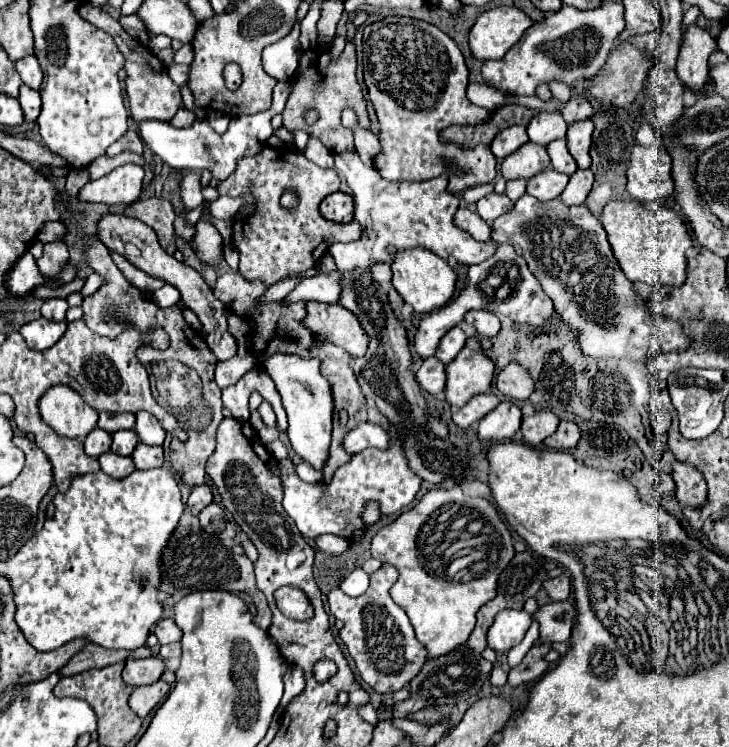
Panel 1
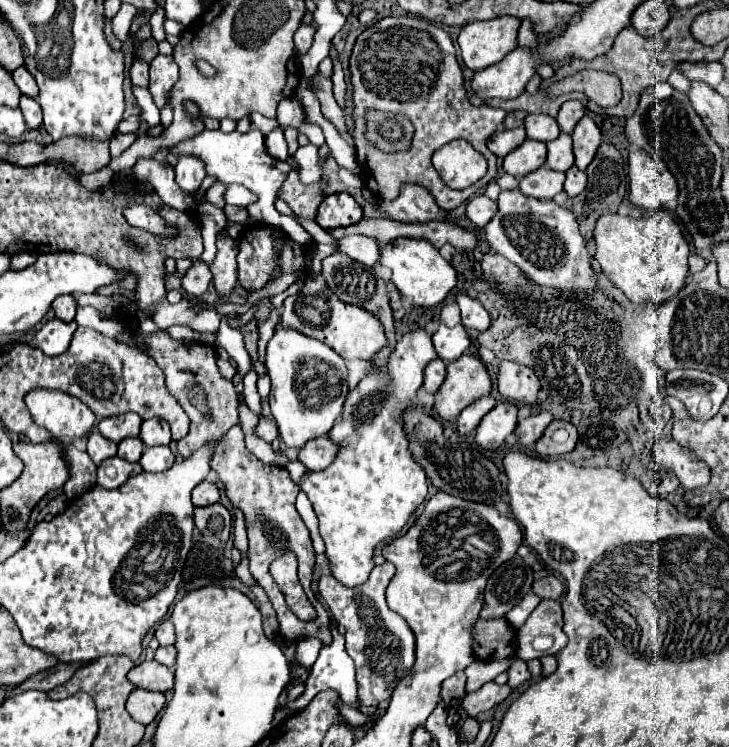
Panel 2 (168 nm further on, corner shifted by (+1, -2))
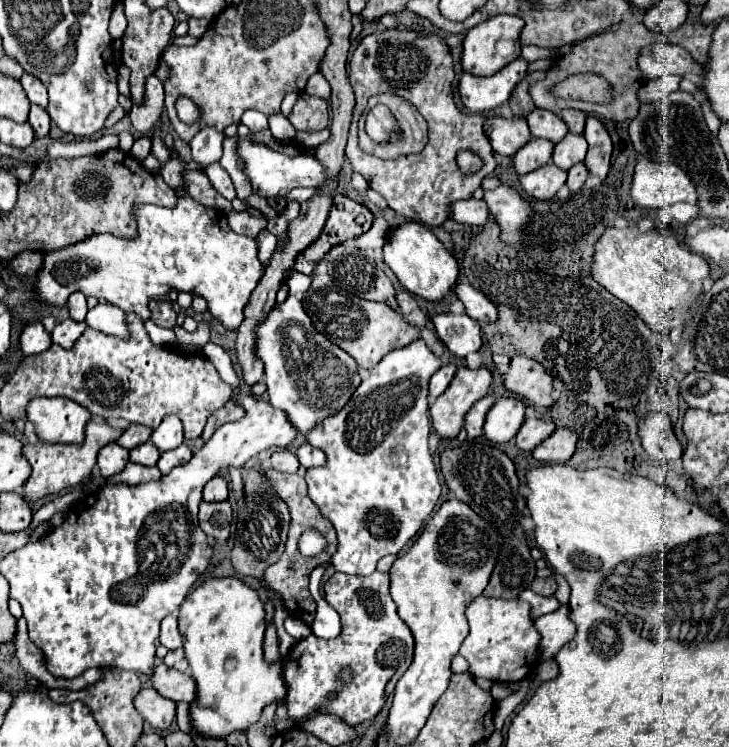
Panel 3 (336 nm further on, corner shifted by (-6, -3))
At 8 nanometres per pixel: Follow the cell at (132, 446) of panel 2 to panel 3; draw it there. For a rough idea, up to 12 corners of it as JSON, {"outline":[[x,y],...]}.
{"outline":[[149,441],[131,449],[131,461],[155,465],[159,449]]}

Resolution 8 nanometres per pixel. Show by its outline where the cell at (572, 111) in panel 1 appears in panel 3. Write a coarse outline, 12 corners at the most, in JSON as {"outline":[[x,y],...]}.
{"outline":[[563,109],[561,117],[571,133],[583,133],[585,115],[577,109]]}

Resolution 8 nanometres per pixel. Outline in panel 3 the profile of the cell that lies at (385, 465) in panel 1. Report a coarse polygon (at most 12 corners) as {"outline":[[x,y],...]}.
{"outline":[[423,339],[307,433],[335,571],[371,575],[435,509]]}

